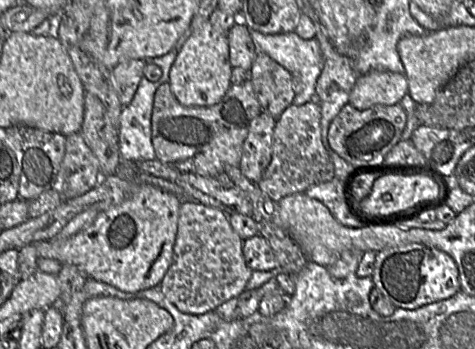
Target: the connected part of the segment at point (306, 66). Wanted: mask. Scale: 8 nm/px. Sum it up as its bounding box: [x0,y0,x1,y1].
[248,28,324,106]

